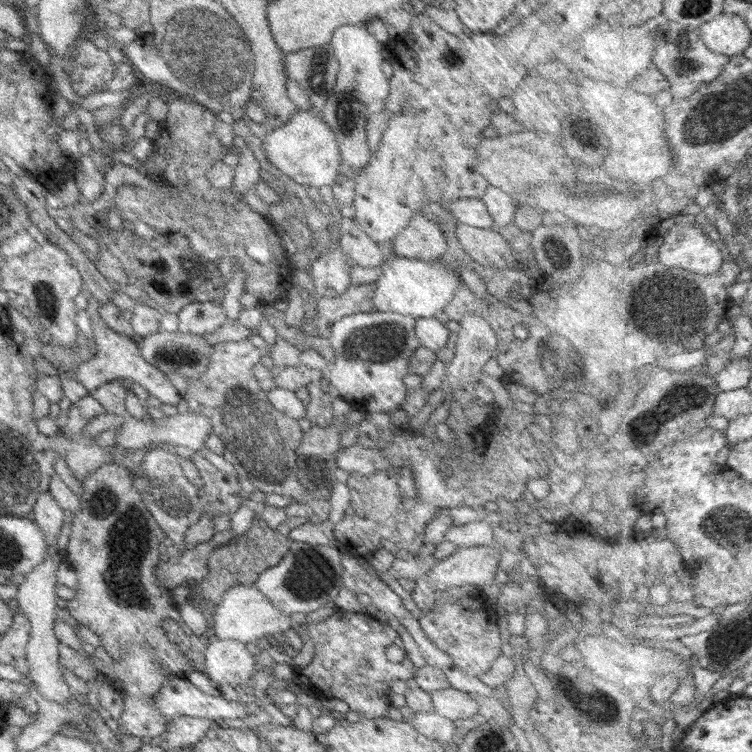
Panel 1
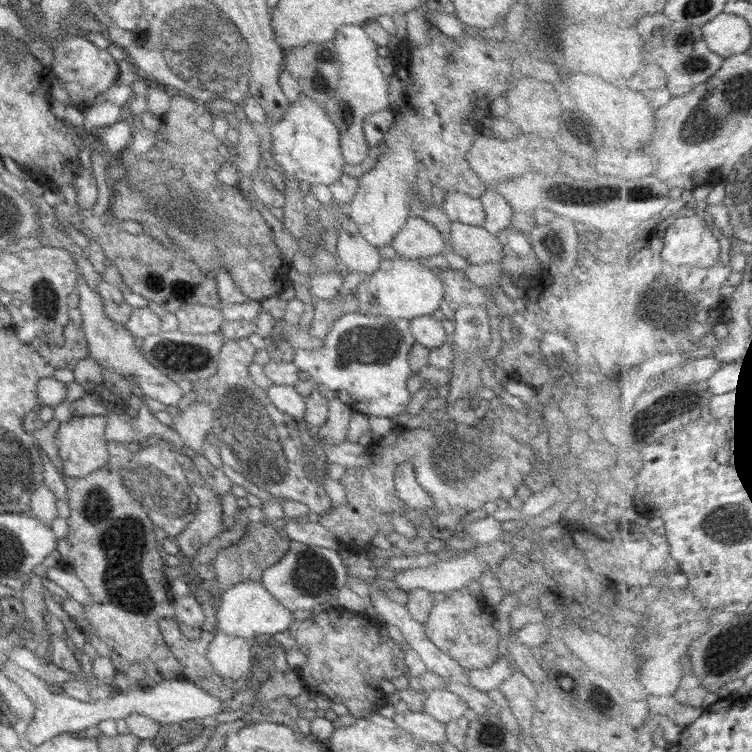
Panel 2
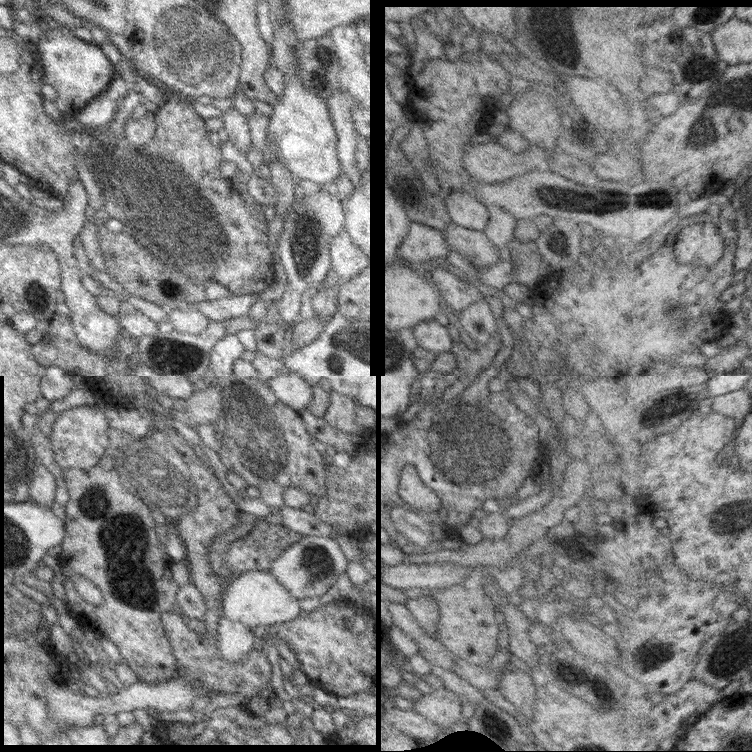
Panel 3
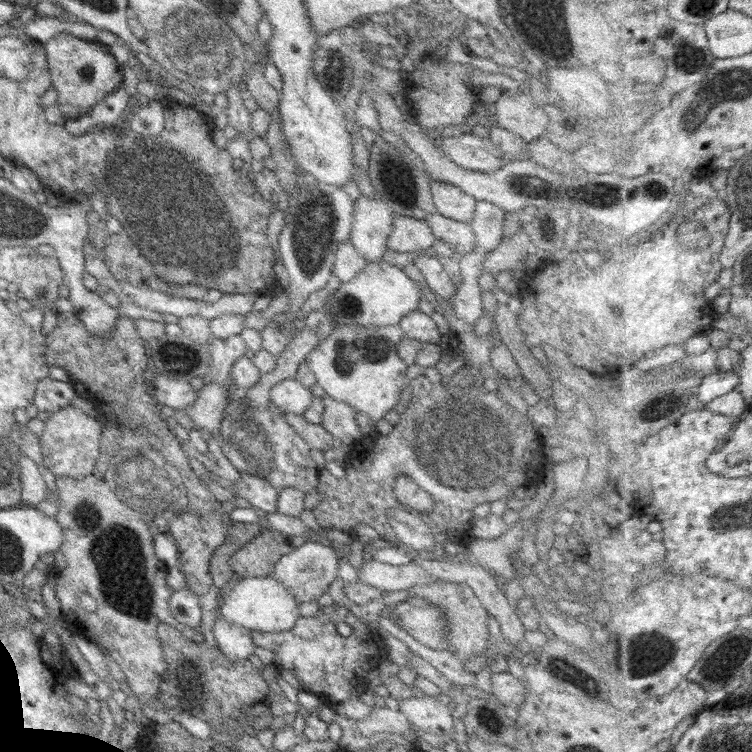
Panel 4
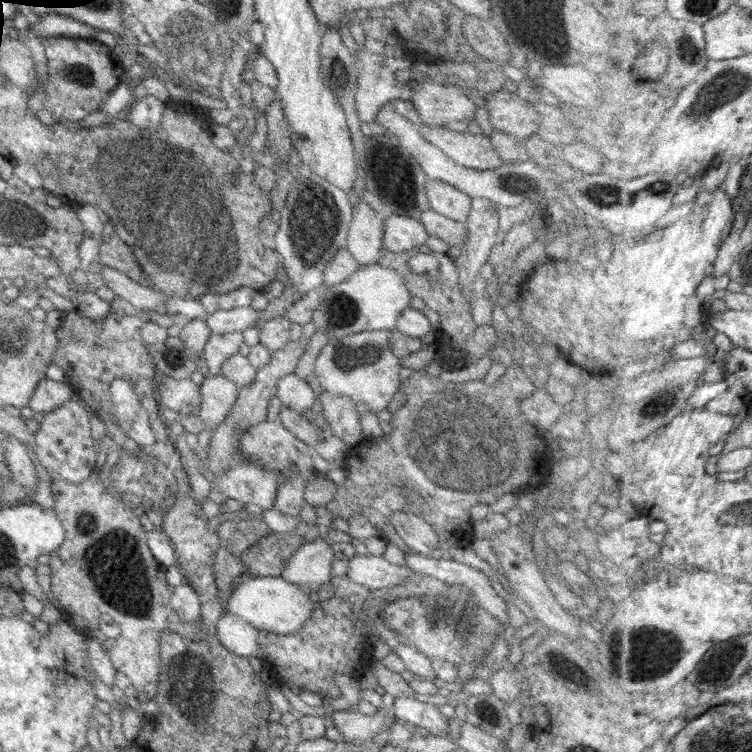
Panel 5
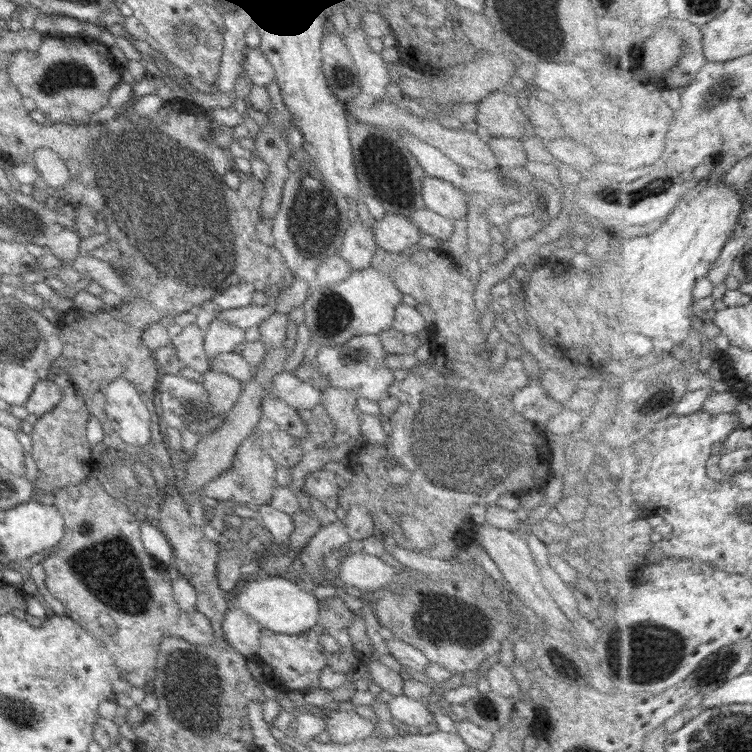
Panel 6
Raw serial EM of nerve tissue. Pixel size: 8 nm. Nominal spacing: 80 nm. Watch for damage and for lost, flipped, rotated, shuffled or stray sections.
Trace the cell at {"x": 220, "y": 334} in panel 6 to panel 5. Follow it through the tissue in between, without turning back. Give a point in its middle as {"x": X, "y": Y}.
{"x": 218, "y": 348}

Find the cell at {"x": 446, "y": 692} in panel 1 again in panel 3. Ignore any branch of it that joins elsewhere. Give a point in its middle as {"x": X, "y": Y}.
{"x": 441, "y": 709}

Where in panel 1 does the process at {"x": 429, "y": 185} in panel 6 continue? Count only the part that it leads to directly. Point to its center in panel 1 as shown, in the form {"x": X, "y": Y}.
{"x": 467, "y": 212}

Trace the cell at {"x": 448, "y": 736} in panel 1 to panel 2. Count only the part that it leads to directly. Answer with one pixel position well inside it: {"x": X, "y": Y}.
{"x": 414, "y": 723}

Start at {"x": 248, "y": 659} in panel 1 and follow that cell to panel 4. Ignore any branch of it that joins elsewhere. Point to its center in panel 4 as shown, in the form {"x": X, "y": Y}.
{"x": 234, "y": 642}

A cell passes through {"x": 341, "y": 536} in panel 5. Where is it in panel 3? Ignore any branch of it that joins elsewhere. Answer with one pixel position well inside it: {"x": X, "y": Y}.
{"x": 309, "y": 568}

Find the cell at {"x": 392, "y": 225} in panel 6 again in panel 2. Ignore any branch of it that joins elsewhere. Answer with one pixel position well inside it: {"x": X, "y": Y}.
{"x": 418, "y": 240}

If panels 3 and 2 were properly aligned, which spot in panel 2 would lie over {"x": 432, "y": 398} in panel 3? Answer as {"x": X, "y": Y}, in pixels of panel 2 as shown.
{"x": 427, "y": 400}

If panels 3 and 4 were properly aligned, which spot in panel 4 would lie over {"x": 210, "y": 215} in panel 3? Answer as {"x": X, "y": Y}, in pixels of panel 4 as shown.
{"x": 217, "y": 216}

